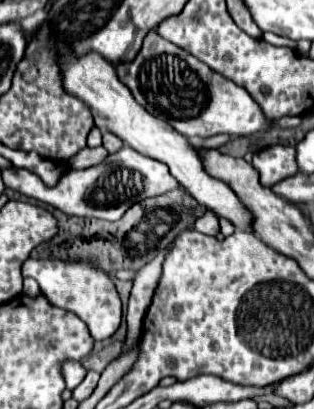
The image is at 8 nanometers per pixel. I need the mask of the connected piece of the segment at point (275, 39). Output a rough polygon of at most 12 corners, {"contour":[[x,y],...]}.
{"contour":[[263,33],[263,39],[277,47],[297,47],[295,41],[273,33]]}

